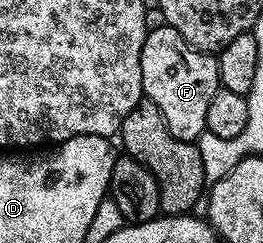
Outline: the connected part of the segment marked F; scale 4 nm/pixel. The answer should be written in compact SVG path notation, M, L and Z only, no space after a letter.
M159 23L143 40L141 83L144 98L157 103L157 111L161 111L165 127L169 127L173 139L198 142L207 133L205 114L213 95L221 88L219 63L212 54L192 47L172 25Z

